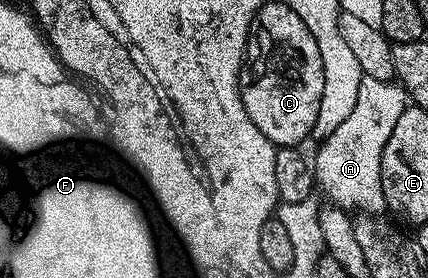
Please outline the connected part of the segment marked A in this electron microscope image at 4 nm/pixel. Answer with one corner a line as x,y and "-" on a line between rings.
376,77
362,78
352,113
321,140
322,148
312,159
317,186
330,194
331,204
367,215
381,215
387,210
380,161
384,157
384,145
388,145
388,137
392,137
392,128
407,106
408,96
401,83

